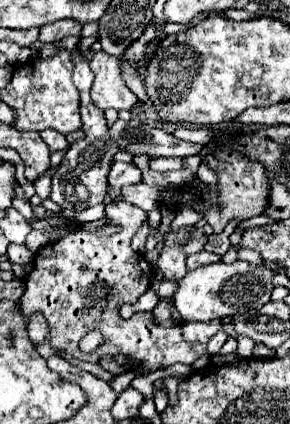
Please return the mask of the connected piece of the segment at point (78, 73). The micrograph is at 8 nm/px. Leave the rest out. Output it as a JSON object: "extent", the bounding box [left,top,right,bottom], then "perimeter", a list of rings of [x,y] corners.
{"extent":[49,36,119,210],"perimeter":[[[69,36],[59,42],[61,48],[71,52],[73,60],[73,82],[77,90],[81,92],[81,120],[83,120],[83,132],[87,134],[83,140],[77,140],[65,154],[59,172],[53,176],[53,186],[49,198],[61,206],[61,210],[85,210],[89,206],[101,204],[105,200],[105,194],[109,190],[107,174],[113,164],[113,156],[119,152],[119,146],[109,138],[109,130],[105,126],[105,116],[91,104],[91,84],[93,84],[93,72],[89,64],[85,62],[81,50],[79,50],[79,36]]]}

